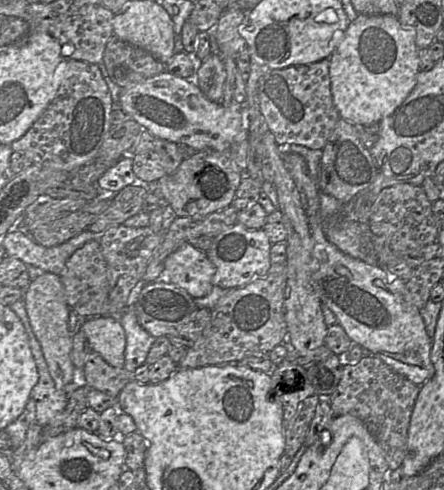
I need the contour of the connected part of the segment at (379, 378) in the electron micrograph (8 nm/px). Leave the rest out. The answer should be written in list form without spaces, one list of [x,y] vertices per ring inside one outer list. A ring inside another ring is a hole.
[[[363,357],[355,365],[344,365],[342,377],[330,396],[334,417],[351,414],[370,430],[381,447],[389,468],[399,469],[406,455],[408,429],[420,386],[395,372],[378,357]]]

